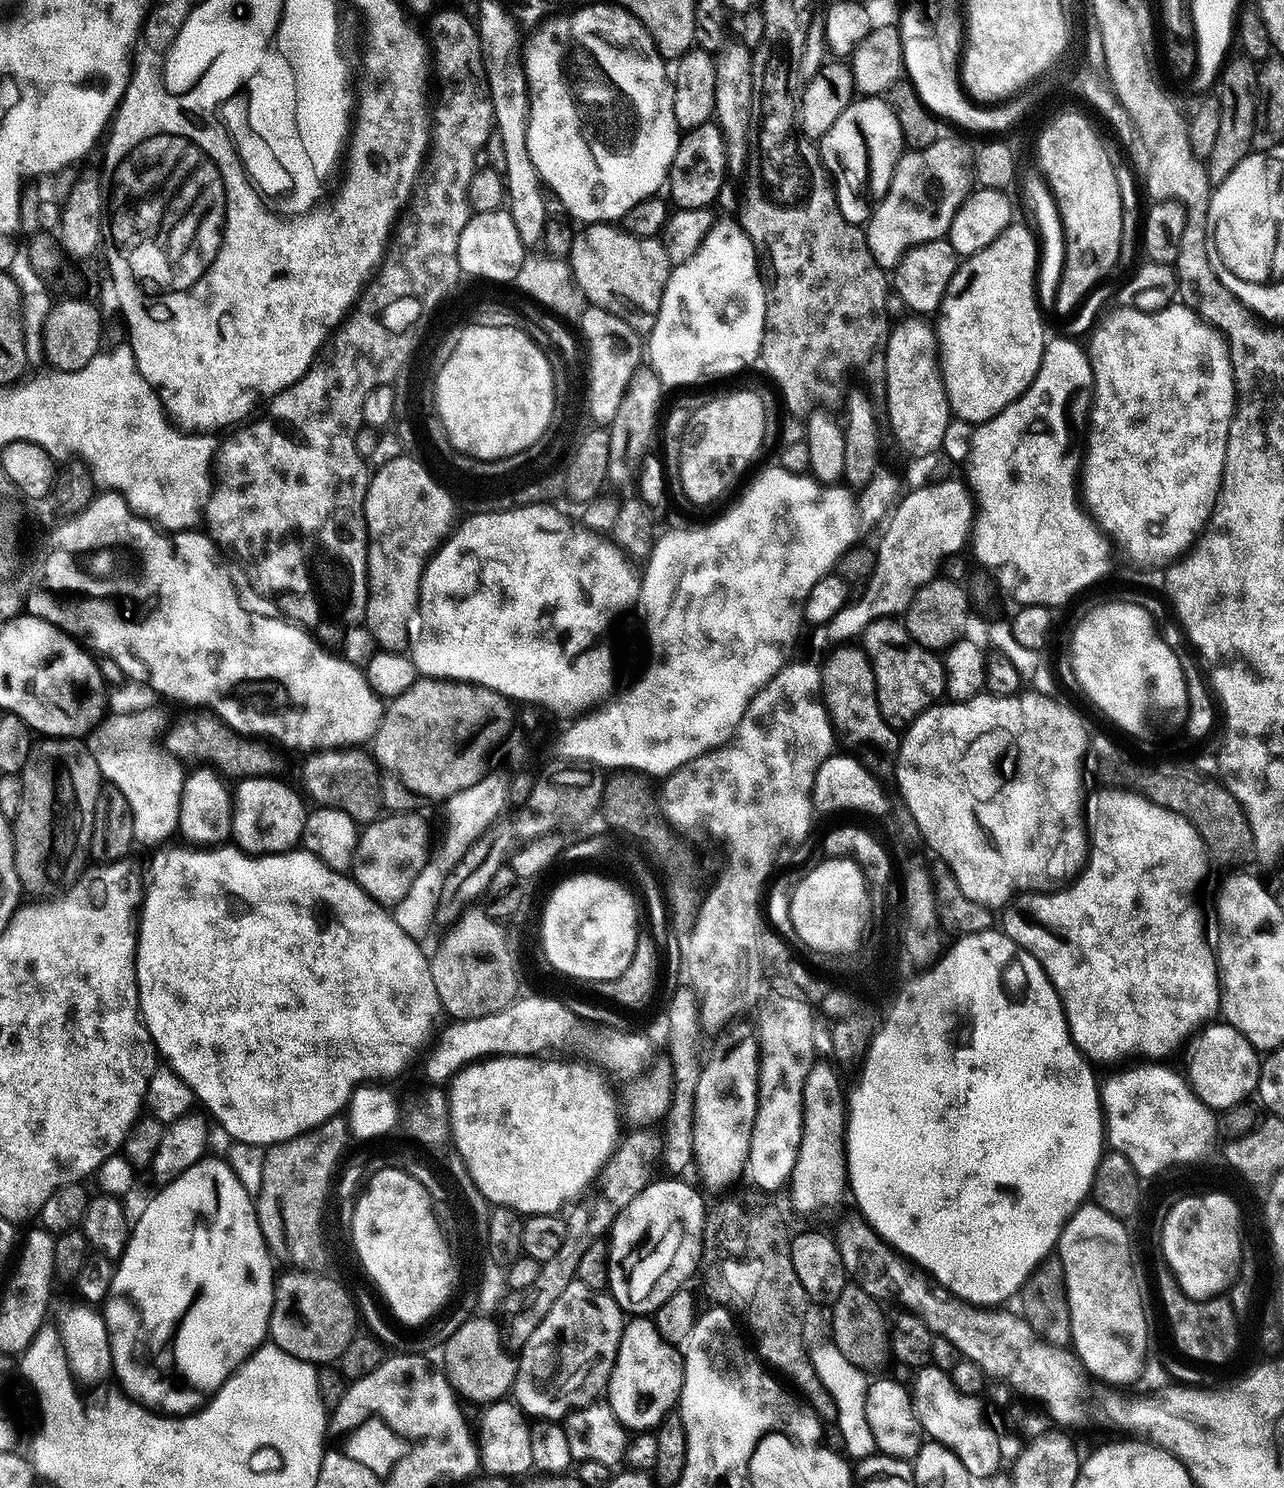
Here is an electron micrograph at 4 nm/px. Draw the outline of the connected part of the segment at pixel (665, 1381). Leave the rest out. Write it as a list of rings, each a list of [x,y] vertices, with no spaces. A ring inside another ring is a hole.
[[[647,1315],[629,1319],[618,1346],[616,1361],[608,1379],[606,1402],[630,1430],[655,1430],[679,1405],[684,1381],[684,1357],[656,1329],[655,1319]]]

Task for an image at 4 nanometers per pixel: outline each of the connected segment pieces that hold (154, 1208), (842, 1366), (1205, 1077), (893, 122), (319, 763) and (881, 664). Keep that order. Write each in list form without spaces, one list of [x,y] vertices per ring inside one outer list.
[[[205,1158],[190,1166],[182,1174],[163,1185],[164,1188],[144,1209],[140,1217],[135,1217],[131,1225],[128,1242],[124,1245],[124,1253],[119,1256],[115,1265],[108,1291],[108,1299],[103,1301],[102,1311],[108,1327],[108,1341],[112,1351],[112,1372],[120,1379],[119,1387],[133,1400],[145,1408],[159,1410],[164,1414],[187,1414],[204,1407],[215,1396],[216,1391],[228,1381],[229,1376],[265,1343],[268,1336],[268,1323],[272,1309],[273,1290],[275,1288],[274,1257],[268,1250],[268,1244],[260,1229],[256,1217],[254,1197],[238,1182],[234,1170],[224,1158]]]
[[[831,1340],[814,1344],[809,1352],[818,1378],[821,1378],[823,1385],[830,1392],[830,1396],[834,1398],[836,1408],[834,1422],[838,1426],[844,1444],[843,1451],[854,1460],[861,1460],[873,1455],[877,1451],[877,1446],[866,1417],[866,1394],[870,1383],[869,1377],[866,1378],[867,1373],[854,1366]]]
[[[1226,1022],[1209,1023],[1201,1027],[1187,1041],[1188,1072],[1186,1079],[1189,1087],[1202,1103],[1213,1110],[1230,1109],[1243,1104],[1256,1091],[1260,1077],[1261,1057],[1257,1049],[1237,1028],[1231,1028]]]
[[[884,98],[853,99],[822,138],[832,144],[832,160],[836,164],[826,168],[826,172],[835,187],[842,218],[851,224],[867,225],[873,208],[890,186],[896,163],[906,151],[902,126],[895,112]]]
[[[363,747],[325,748],[305,756],[308,757],[300,768],[301,785],[299,784],[299,787],[309,801],[313,800],[311,802],[313,805],[342,810],[360,826],[371,824],[381,815],[380,776],[382,777],[382,772],[375,759]]]
[[[899,619],[870,622],[862,633],[862,647],[870,658],[878,694],[878,706],[888,725],[903,730],[945,695],[944,661],[924,648],[905,630]]]

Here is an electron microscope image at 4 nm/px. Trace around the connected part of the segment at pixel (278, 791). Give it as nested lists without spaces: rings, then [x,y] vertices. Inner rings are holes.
[[[271,775],[250,776],[241,779],[237,783],[240,785],[234,788],[230,836],[249,854],[275,854],[295,849],[304,835],[306,807],[301,793],[295,787],[292,789],[288,784],[272,779]]]

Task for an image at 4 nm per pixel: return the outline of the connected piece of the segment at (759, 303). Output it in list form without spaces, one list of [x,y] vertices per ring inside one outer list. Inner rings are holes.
[[[735,219],[713,223],[702,246],[684,264],[673,267],[662,294],[662,306],[656,315],[652,331],[646,336],[646,360],[665,389],[680,388],[683,384],[696,384],[711,376],[724,376],[736,372],[747,364],[756,364],[762,338],[766,306],[770,299],[766,284],[760,281],[760,268],[756,265],[757,245]]]

